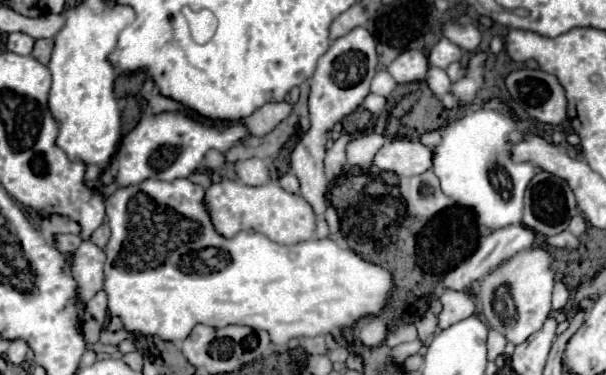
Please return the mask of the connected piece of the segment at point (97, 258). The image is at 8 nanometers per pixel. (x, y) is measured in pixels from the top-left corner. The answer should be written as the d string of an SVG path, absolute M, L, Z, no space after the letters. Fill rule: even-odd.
M84 241L75 251L69 274L77 282L77 290L75 290L77 304L87 306L87 302L103 288L105 259L104 251L91 241Z

